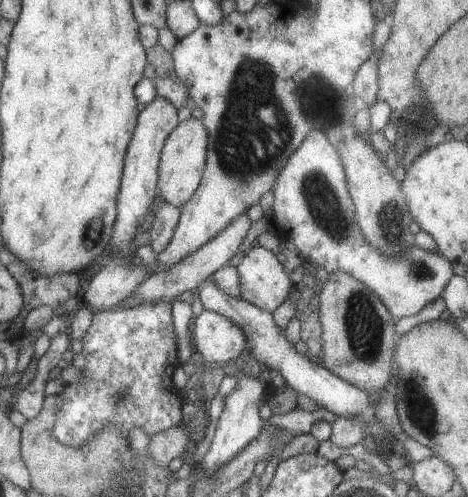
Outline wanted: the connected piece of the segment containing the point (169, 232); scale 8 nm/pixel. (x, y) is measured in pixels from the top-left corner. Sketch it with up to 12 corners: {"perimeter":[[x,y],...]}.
{"perimeter":[[167,201],[159,204],[150,229],[157,255],[171,246],[183,213]]}

